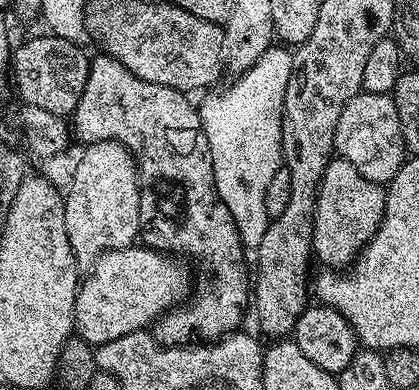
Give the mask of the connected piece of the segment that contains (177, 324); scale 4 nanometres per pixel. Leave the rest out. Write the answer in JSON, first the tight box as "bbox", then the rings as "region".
{"bbox":[70,53,250,347],"region":[[[103,53],[97,56],[88,64],[86,89],[82,93],[82,101],[78,101],[70,116],[71,126],[81,144],[112,139],[132,152],[136,172],[140,175],[140,221],[143,234],[148,234],[147,242],[160,249],[171,249],[189,260],[197,259],[201,267],[200,272],[195,272],[194,286],[186,302],[165,311],[156,320],[150,334],[165,347],[179,347],[193,341],[219,341],[243,324],[240,322],[244,319],[244,310],[247,307],[249,310],[250,267],[244,264],[246,248],[238,237],[234,217],[230,217],[230,209],[226,209],[216,192],[210,145],[200,122],[199,110],[188,100],[191,98],[185,92],[142,81],[142,77],[130,73],[130,69],[126,69],[126,65],[117,59]]]}

